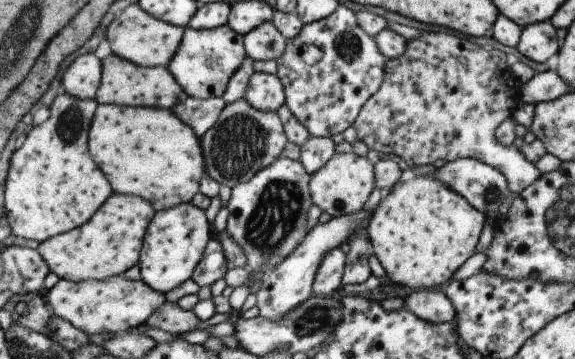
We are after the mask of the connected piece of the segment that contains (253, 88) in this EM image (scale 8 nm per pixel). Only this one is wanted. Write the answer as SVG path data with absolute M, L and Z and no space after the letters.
M255 71L241 99L258 111L276 111L284 104L283 87L275 75Z

